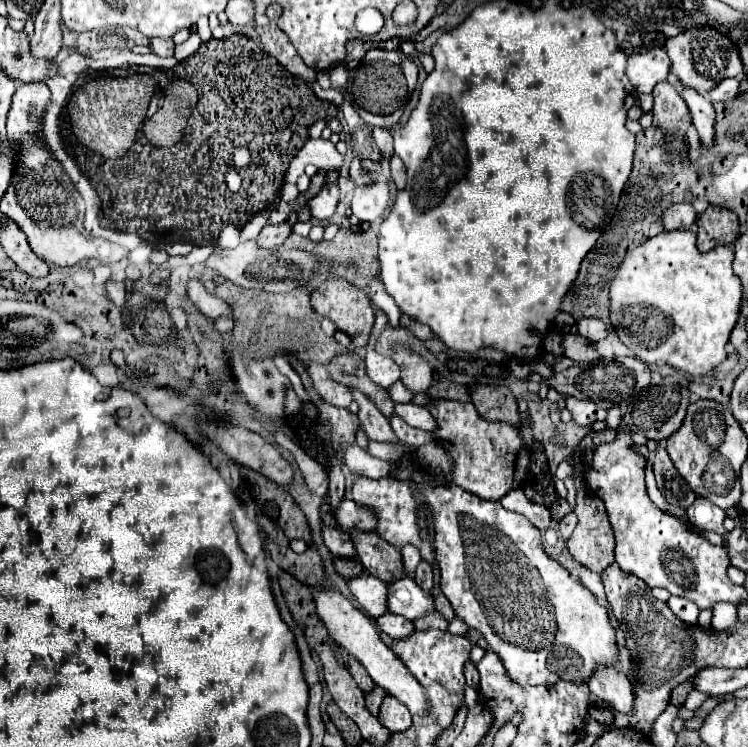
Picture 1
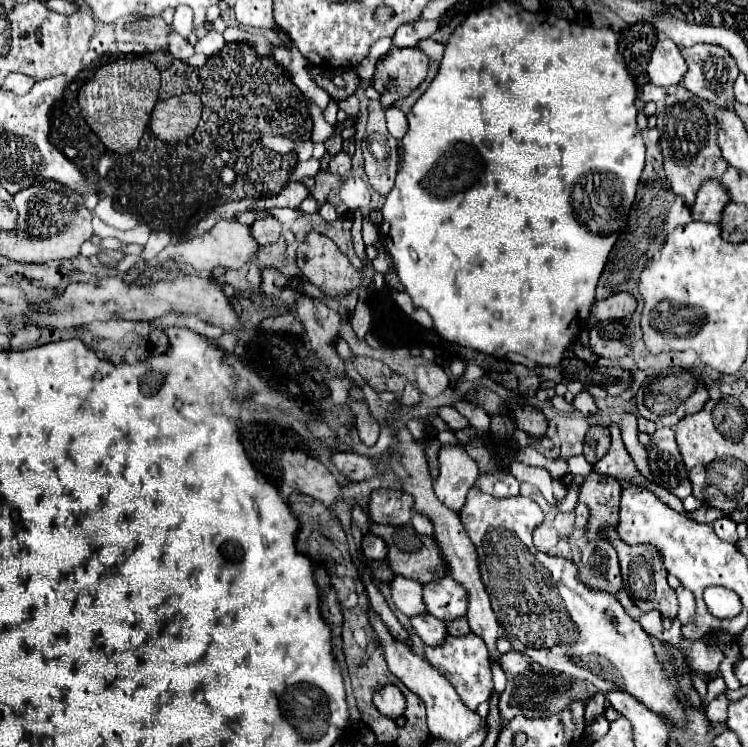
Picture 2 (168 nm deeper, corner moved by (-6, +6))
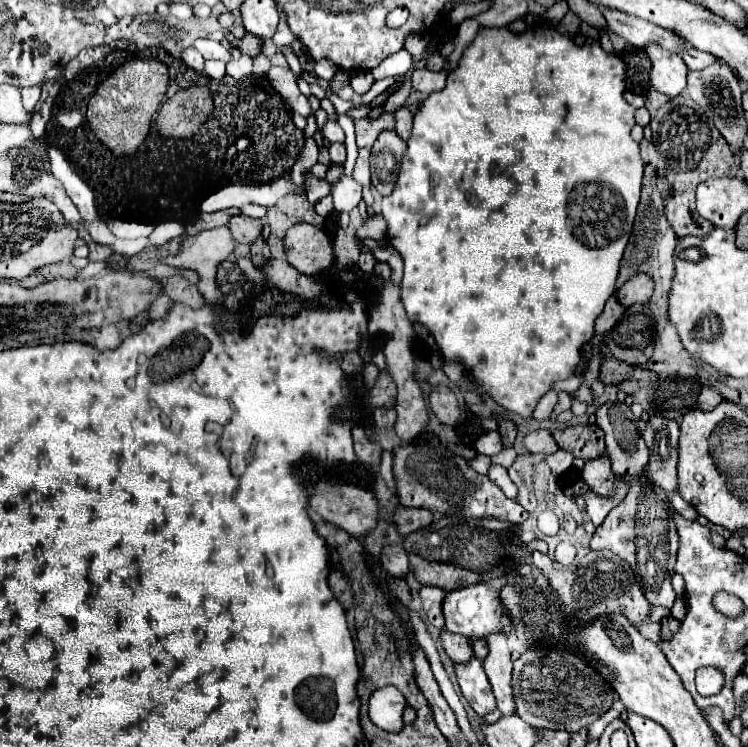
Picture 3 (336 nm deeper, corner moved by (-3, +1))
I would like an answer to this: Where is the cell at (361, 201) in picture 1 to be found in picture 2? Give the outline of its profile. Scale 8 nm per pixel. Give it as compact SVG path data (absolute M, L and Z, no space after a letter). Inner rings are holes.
M345 179L341 185L341 201L349 207L349 209L357 209L357 207L367 207L371 203L371 191L367 187L365 181L361 179Z

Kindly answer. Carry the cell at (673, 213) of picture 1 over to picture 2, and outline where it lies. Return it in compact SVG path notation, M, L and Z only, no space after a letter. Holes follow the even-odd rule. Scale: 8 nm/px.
M715 179L705 181L697 193L695 203L691 205L691 217L693 217L693 221L719 223L723 205L727 205L727 203L729 203L729 197L719 181L715 181Z

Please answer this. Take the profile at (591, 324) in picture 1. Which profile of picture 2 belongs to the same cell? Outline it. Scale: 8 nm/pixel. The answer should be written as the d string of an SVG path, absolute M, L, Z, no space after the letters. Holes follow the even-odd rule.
M629 293L611 295L605 301L595 301L591 307L591 315L597 321L617 321L629 317L637 307L637 301Z

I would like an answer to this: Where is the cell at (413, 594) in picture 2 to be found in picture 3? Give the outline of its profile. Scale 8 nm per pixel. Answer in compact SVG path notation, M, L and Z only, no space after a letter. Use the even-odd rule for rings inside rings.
M422 586L420 596L422 596L422 606L426 610L426 620L436 626L444 628L444 616L442 616L442 602L444 602L444 590L434 588L434 586Z

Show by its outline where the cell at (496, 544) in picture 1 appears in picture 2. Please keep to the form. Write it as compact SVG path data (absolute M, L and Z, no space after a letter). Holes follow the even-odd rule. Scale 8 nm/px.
M473 487L469 489L467 501L457 511L457 515L477 549L481 581L487 589L497 621L503 627L503 637L517 653L527 655L533 663L541 665L553 675L567 675L571 679L583 681L597 691L627 691L643 701L643 705L647 705L651 711L669 717L677 725L685 723L683 707L675 701L675 691L665 679L665 673L653 653L651 639L639 627L639 623L627 615L627 611L611 593L603 593L583 585L583 581L579 581L579 569L575 569L569 559L553 557L535 549L533 531L543 525L543 511L533 499L521 495L495 499Z

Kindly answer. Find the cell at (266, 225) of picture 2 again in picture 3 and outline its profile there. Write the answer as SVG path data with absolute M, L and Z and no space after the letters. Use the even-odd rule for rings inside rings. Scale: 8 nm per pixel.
M244 214L232 216L228 222L228 228L230 228L234 240L240 244L252 244L260 236L262 226L264 226L264 220L256 220L256 218L250 218Z

